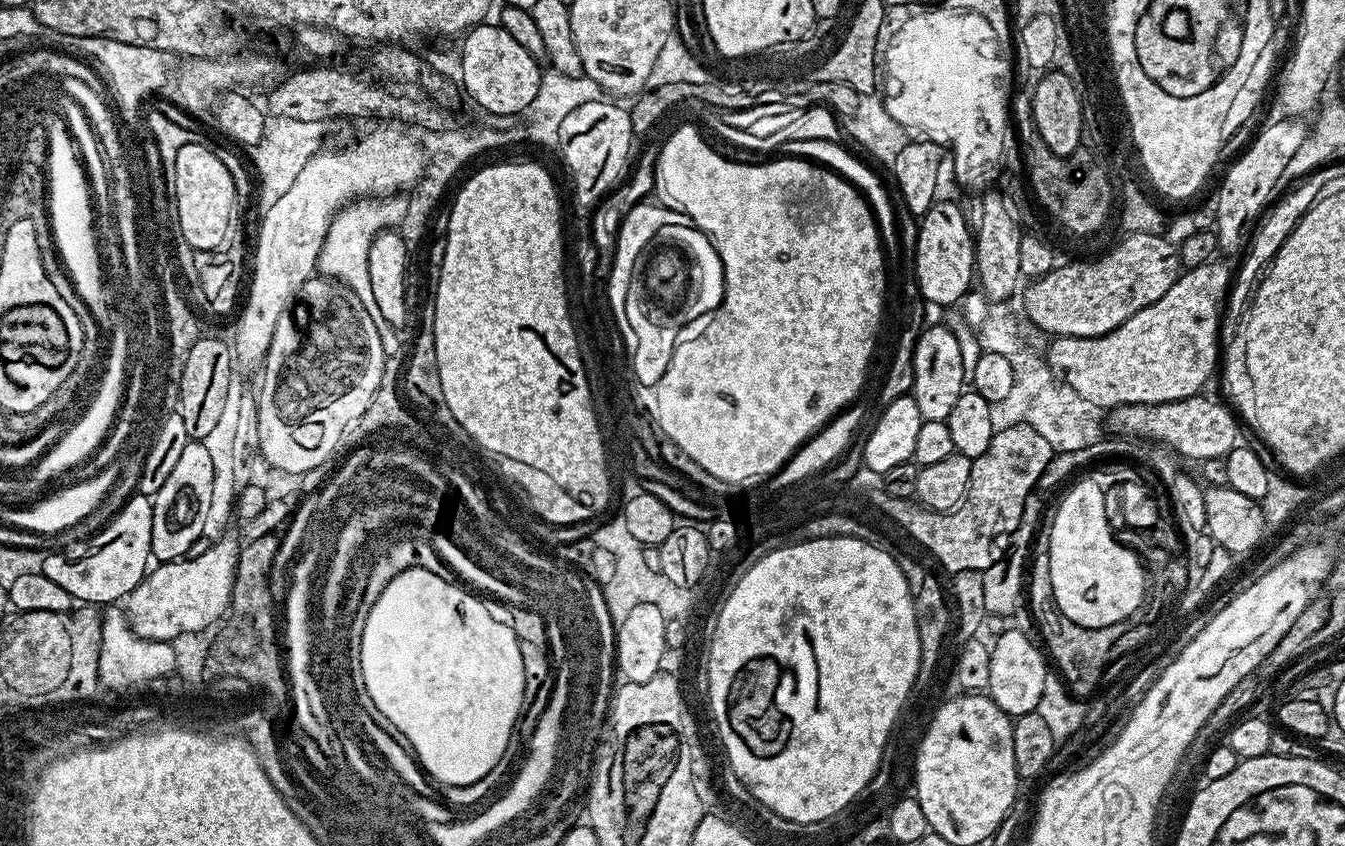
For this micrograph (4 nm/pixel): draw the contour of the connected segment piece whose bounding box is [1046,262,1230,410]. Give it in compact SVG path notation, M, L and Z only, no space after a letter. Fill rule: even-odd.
M1213 262L1187 269L1158 302L1146 306L1146 310L1138 310L1134 318L1126 318L1126 322L1110 334L1090 338L1055 337L1048 348L1046 363L1061 380L1078 390L1086 402L1094 402L1094 406L1102 410L1111 410L1120 404L1161 404L1190 398L1203 389L1200 387L1211 378L1215 368L1217 371L1216 336L1221 335L1222 319L1218 304L1226 303L1229 291L1230 268L1228 272L1226 265Z

